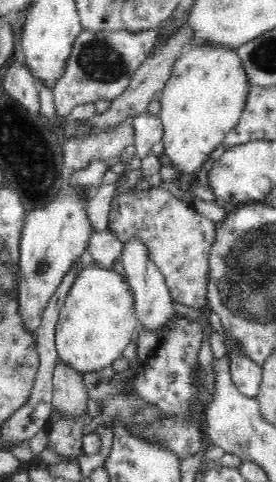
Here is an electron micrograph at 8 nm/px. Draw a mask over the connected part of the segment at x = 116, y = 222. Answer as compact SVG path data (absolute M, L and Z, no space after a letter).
M161 188L147 189L147 191L131 191L117 195L111 201L109 211L109 229L116 239L125 245L129 241L139 241L147 250L148 258L164 277L166 284L175 303L181 303L191 307L206 319L208 309L207 282L208 282L208 255L215 240L217 223L203 217L191 205L176 199L169 191Z

